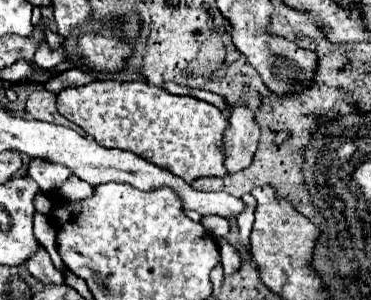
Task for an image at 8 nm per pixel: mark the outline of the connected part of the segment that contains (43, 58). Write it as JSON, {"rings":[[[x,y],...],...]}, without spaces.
{"rings":[[[42,40],[38,42],[38,50],[36,50],[36,56],[34,56],[34,64],[48,70],[48,68],[54,68],[58,64],[62,64],[62,60],[66,60],[66,50],[64,46],[56,48],[56,50],[50,50],[48,42]]]}

